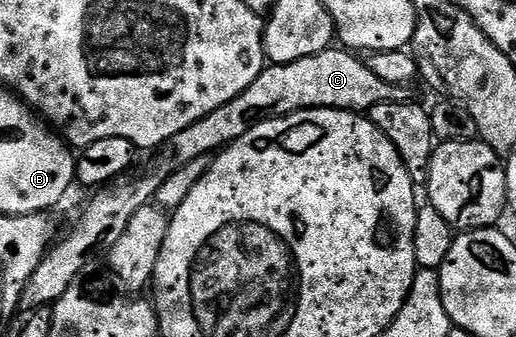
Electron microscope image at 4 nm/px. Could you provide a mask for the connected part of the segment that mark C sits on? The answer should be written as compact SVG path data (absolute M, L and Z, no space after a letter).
M339 46L326 48L321 54L309 58L297 58L297 62L288 64L268 63L261 74L253 82L253 86L245 86L233 102L225 102L225 106L217 106L213 114L205 114L193 126L181 130L169 141L169 149L175 155L175 161L163 160L159 164L159 173L143 172L132 180L120 179L102 190L88 202L79 221L71 228L71 233L63 241L52 243L41 258L37 270L33 270L33 278L25 282L19 299L19 312L30 314L42 308L51 308L69 290L73 278L77 274L88 271L94 256L110 254L113 246L117 246L121 234L125 234L133 214L141 210L141 206L154 201L161 177L168 176L173 169L185 166L185 162L193 162L193 158L201 158L218 153L228 144L237 142L237 138L245 135L253 126L266 120L276 120L306 108L336 108L342 112L356 114L370 113L373 106L381 102L405 102L411 100L412 89L407 86L393 86L389 82L381 82L373 70L358 55Z

